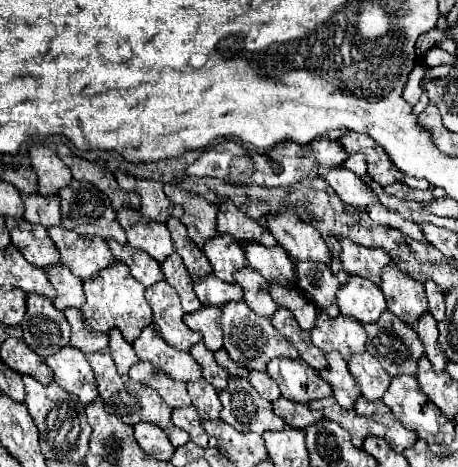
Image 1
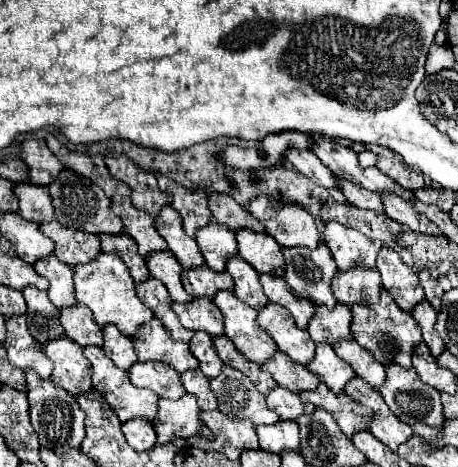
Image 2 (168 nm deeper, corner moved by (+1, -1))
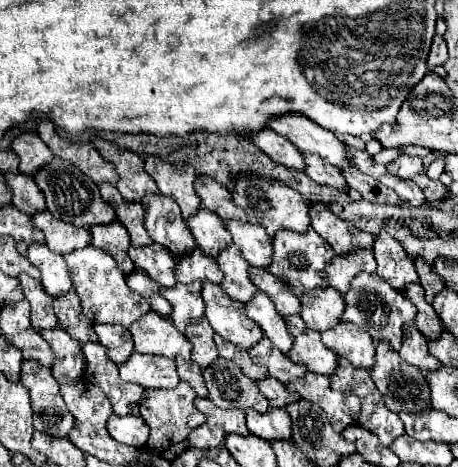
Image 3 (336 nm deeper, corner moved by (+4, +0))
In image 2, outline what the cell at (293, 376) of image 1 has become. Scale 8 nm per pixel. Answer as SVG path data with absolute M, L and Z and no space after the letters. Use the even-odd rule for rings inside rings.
M275 351L273 359L267 359L265 365L261 365L265 371L273 375L279 387L285 387L293 393L301 391L313 391L319 385L319 377L305 369L305 365L295 363L289 359L283 351Z

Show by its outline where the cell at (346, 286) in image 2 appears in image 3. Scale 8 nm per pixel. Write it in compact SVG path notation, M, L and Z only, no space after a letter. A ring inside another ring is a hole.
M358 250L358 254L350 258L334 258L326 266L328 284L336 288L340 294L346 294L350 290L350 278L354 278L358 272L374 272L376 262L372 256L372 250Z

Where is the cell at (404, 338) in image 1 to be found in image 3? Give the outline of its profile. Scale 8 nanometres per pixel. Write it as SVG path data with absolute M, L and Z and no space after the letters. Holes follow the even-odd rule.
M358 274L352 284L348 294L344 296L346 300L346 312L342 314L344 322L352 322L356 326L360 326L362 330L366 330L374 342L388 342L392 346L392 350L400 350L402 346L402 336L404 336L404 326L408 322L414 322L416 318L416 308L414 304L404 298L402 292L394 290L386 280L378 278L378 274Z

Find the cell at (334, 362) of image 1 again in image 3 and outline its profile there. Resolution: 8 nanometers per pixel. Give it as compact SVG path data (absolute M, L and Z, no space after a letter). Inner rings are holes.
M300 314L286 318L286 322L288 330L294 336L294 350L290 350L288 358L292 362L304 364L310 372L332 376L338 370L338 354L334 354L322 344L320 332L306 328Z

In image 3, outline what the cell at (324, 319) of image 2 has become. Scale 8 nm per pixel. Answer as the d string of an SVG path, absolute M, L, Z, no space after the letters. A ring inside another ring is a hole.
M330 286L326 290L310 290L310 294L304 294L300 302L302 302L300 316L304 324L316 332L334 328L346 310L342 294L338 294L338 290Z

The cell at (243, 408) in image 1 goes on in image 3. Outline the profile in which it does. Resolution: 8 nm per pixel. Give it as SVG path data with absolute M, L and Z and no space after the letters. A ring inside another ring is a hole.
M218 358L204 370L208 398L218 408L256 410L264 414L268 410L266 398L260 394L258 384L242 374L242 370L224 358Z

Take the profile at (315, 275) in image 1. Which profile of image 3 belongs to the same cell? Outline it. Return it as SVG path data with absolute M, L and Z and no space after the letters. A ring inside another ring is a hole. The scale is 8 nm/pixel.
M312 228L306 234L292 234L286 230L278 230L272 244L274 244L274 258L272 258L272 264L268 270L274 276L282 278L298 298L302 298L310 290L328 286L324 268L334 258L334 252L330 250L328 242L318 236L318 232L314 232Z

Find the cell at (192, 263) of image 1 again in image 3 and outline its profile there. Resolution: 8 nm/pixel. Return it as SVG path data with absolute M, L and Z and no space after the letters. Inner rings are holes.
M154 194L154 198L146 198L144 210L144 226L154 242L166 246L174 256L184 256L194 250L196 240L172 198Z

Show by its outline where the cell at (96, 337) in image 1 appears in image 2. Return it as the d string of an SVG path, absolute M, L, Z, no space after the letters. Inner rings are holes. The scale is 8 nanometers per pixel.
M77 303L73 307L61 309L61 325L65 329L65 335L69 335L81 347L87 347L87 345L103 347L101 327L95 323L91 311L85 309L83 305Z

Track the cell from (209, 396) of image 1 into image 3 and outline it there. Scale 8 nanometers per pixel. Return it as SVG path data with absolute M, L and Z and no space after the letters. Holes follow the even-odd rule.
M176 358L176 366L178 366L180 380L188 382L200 398L208 398L208 392L206 392L206 386L204 386L204 378L202 378L200 366L194 364L194 362L186 362L184 358Z

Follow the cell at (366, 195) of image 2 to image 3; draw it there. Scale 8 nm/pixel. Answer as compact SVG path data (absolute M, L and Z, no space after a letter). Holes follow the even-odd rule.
M304 154L306 158L306 174L318 182L318 184L326 184L326 186L332 186L336 190L344 190L348 192L348 184L346 180L342 178L342 172L338 168L332 168L328 164L324 164L318 156L314 154Z

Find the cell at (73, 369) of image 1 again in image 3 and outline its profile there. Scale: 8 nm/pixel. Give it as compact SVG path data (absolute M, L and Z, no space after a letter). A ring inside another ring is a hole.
M62 328L42 330L42 338L52 346L54 364L52 374L58 384L74 384L84 374L84 356L80 344L72 340Z

